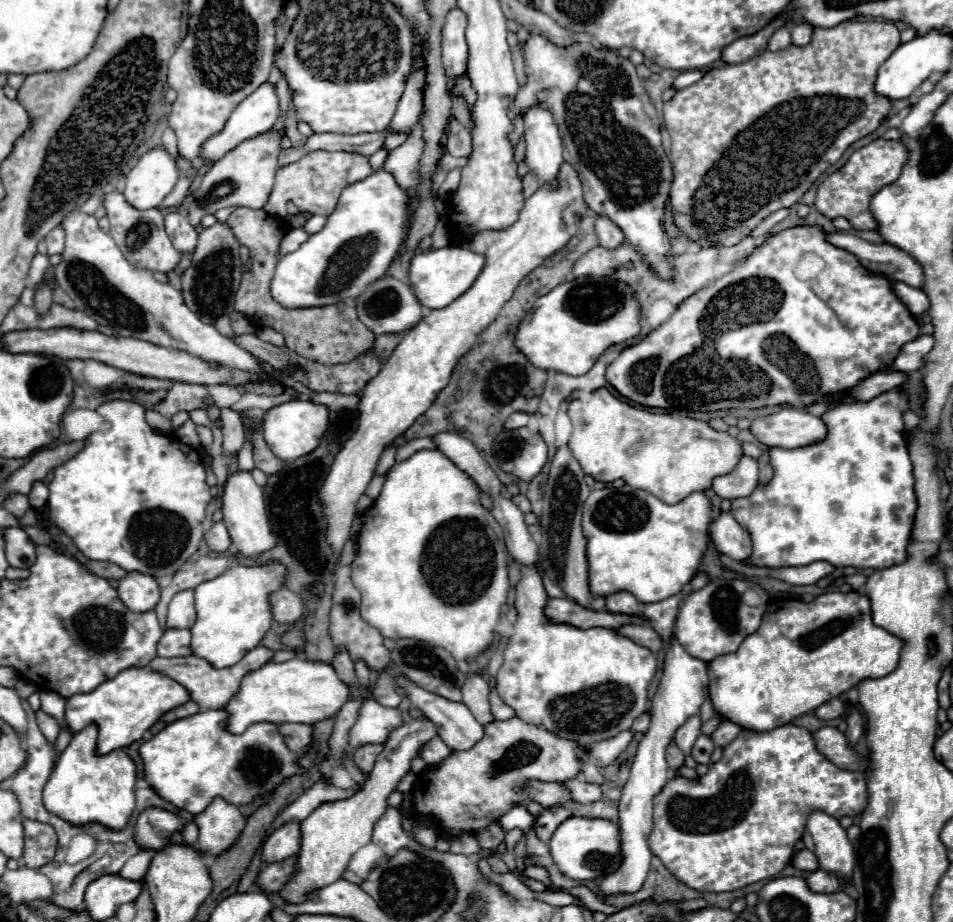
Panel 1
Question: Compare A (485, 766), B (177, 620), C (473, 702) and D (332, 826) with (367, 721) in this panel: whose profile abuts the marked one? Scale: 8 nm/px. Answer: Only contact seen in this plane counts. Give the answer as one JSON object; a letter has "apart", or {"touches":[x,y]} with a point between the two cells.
{"A":"apart","B":"apart","C":"apart","D":{"touches":[391,731]}}

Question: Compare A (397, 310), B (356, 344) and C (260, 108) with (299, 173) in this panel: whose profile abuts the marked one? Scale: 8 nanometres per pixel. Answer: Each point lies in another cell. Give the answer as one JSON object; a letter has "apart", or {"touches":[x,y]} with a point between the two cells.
{"A":"apart","B":{"touches":[272,215]},"C":"apart"}

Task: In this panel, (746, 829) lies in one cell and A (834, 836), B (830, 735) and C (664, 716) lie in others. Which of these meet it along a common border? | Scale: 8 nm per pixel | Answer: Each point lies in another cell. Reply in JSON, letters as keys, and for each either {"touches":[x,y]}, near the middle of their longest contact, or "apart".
{"A":{"touches":[814,811]},"B":{"touches":[829,759]},"C":{"touches":[652,816]}}

